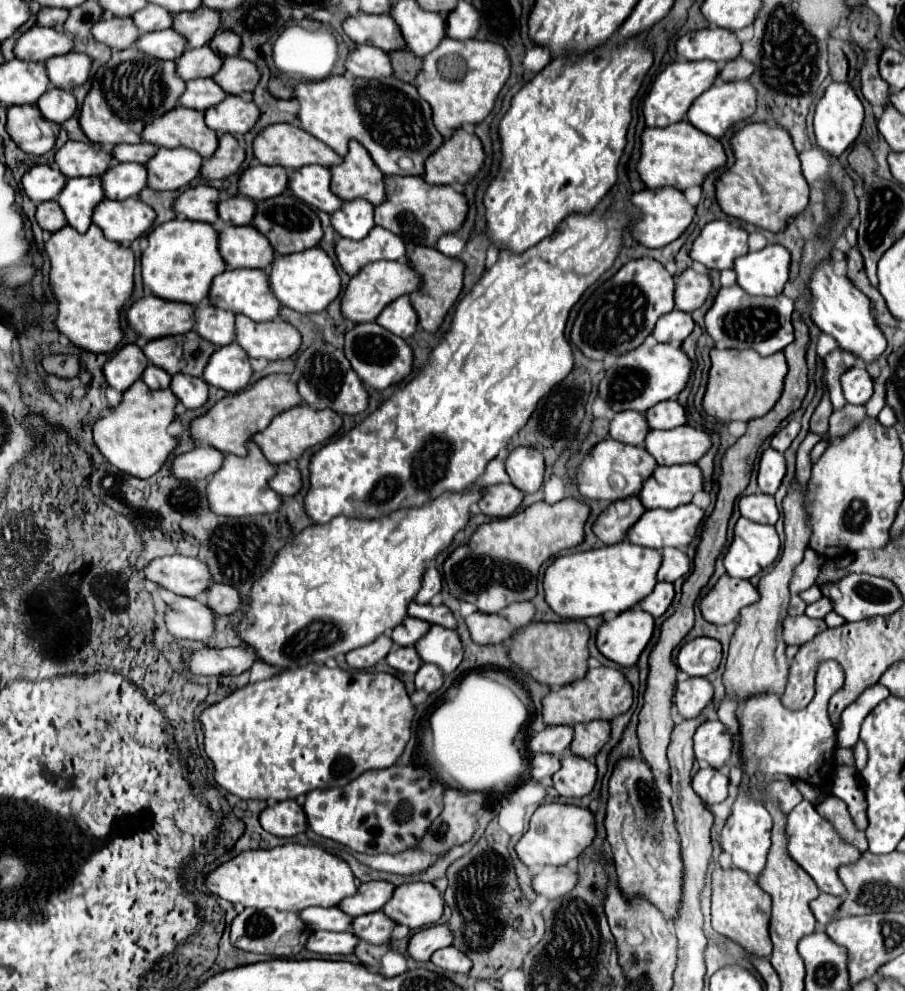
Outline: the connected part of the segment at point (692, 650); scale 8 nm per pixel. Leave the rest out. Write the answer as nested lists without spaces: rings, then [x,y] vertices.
[[[694,638],[680,648],[676,664],[688,676],[708,676],[722,660],[722,646],[714,638]]]

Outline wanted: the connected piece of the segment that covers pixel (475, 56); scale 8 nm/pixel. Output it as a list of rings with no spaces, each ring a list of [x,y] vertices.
[[[444,36],[444,40],[422,58],[422,70],[416,76],[416,88],[420,98],[432,106],[434,126],[444,136],[450,138],[462,124],[482,122],[494,108],[494,100],[510,76],[510,62],[506,50],[488,40],[454,40]]]

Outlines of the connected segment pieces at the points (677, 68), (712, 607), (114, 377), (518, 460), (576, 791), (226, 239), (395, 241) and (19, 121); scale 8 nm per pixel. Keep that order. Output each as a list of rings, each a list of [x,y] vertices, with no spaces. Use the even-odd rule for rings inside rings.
[[[700,60],[700,62],[672,62],[670,66],[666,66],[666,70],[662,70],[656,80],[652,82],[652,88],[644,100],[644,120],[646,126],[670,126],[674,122],[684,120],[686,110],[690,108],[690,104],[694,102],[694,98],[700,96],[700,92],[704,92],[706,88],[710,88],[718,76],[718,64],[714,64],[712,60]]]
[[[724,574],[702,598],[700,610],[706,622],[710,624],[728,624],[736,620],[744,606],[750,606],[758,600],[758,590],[740,578]]]
[[[126,344],[104,364],[104,378],[108,386],[124,392],[142,376],[146,366],[148,360],[144,352],[136,344]]]
[[[528,446],[514,448],[506,456],[504,466],[506,466],[506,474],[510,476],[510,482],[524,494],[536,492],[540,488],[544,478],[544,460],[536,448],[528,448]]]
[[[568,754],[560,760],[562,768],[554,774],[554,788],[564,798],[580,798],[592,792],[596,784],[596,766],[576,754]]]
[[[224,226],[218,232],[218,250],[228,268],[266,268],[274,260],[270,242],[254,226]]]
[[[374,226],[370,234],[362,240],[338,238],[336,258],[340,262],[340,268],[348,276],[354,276],[368,262],[376,262],[382,258],[384,260],[404,260],[406,246],[404,246],[404,240],[392,234],[390,230]]]
[[[12,106],[8,108],[6,132],[16,142],[16,146],[34,156],[42,156],[54,148],[56,126],[44,120],[36,106]]]

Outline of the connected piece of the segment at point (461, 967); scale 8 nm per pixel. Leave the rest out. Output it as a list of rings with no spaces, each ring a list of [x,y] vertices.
[[[454,946],[436,950],[430,956],[430,962],[436,964],[438,968],[446,970],[446,972],[460,972],[460,974],[468,974],[470,968],[472,968],[468,956],[462,956],[462,952],[458,952]]]

